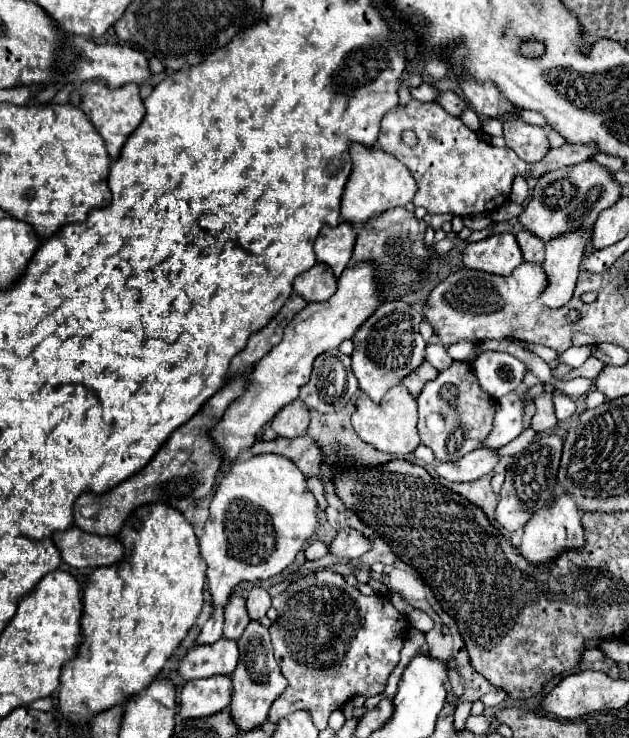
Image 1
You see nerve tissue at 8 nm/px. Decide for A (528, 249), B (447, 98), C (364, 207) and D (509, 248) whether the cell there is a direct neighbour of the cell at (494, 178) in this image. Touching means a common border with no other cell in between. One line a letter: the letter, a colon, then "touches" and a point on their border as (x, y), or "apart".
A: apart
B: touches (446, 110)
C: touches (405, 166)
D: apart

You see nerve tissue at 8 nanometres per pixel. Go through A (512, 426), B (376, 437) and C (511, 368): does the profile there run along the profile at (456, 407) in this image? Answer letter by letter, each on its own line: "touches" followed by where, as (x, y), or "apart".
A: touches (492, 424)
B: touches (417, 421)
C: touches (479, 383)

